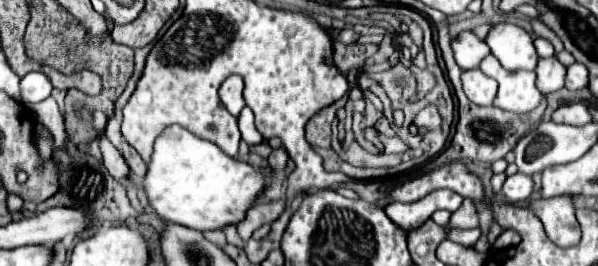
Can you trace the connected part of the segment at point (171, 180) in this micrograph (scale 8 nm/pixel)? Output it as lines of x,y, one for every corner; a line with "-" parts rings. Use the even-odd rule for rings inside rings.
170,126
168,130
164,130
164,134
156,138
154,156
152,156
152,162
148,164
148,174
142,180
142,184
144,184
144,192
150,202
150,208
162,220
206,232
206,230
222,230
224,226
242,222
246,218
246,212
258,202
260,194
264,192
266,180
260,170
224,154
216,144
208,140
200,140
180,126

